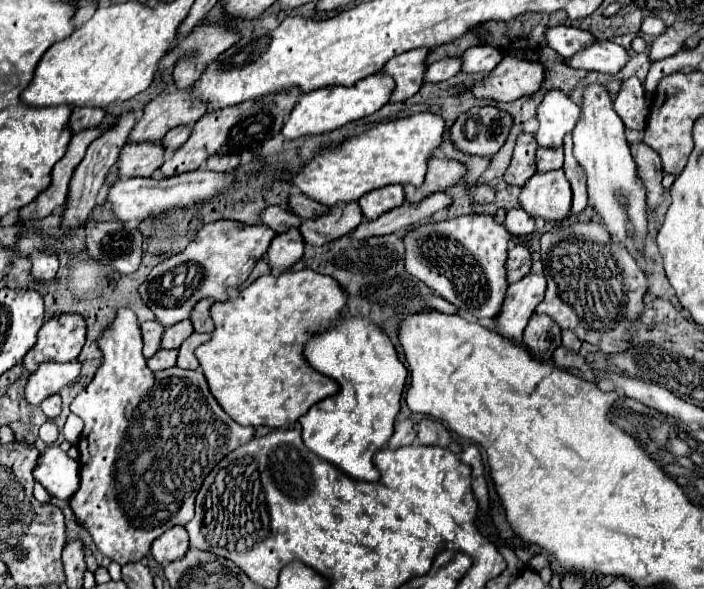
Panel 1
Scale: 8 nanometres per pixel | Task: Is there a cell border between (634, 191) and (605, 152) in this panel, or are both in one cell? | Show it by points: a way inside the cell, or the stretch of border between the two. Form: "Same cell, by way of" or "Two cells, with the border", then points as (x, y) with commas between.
Same cell, by way of (620, 170)

